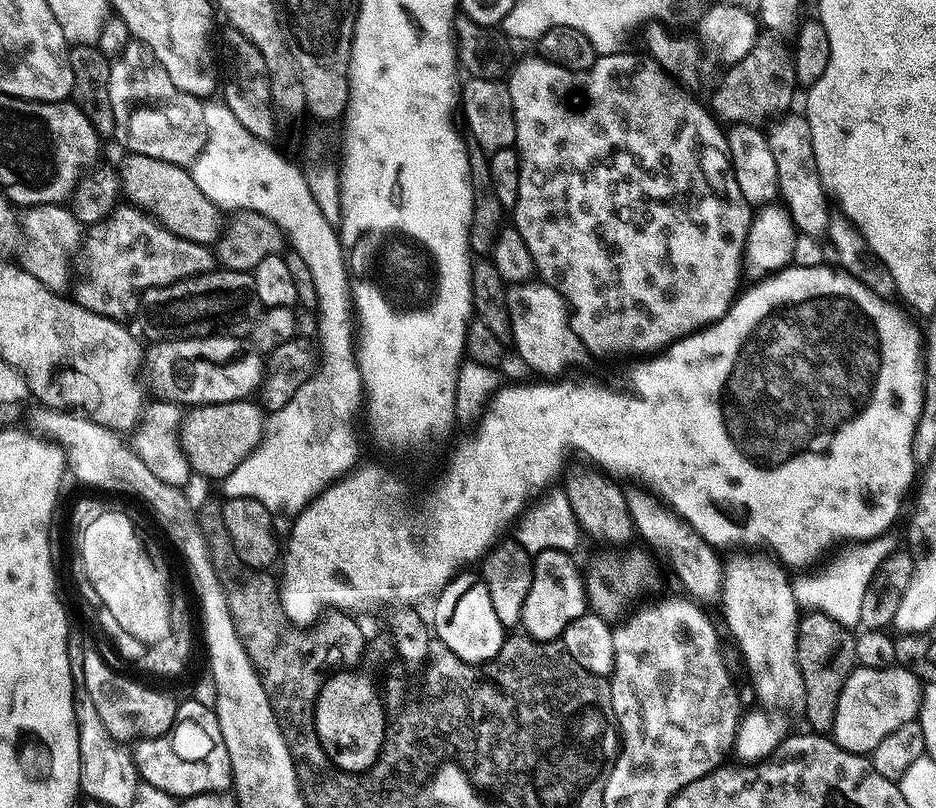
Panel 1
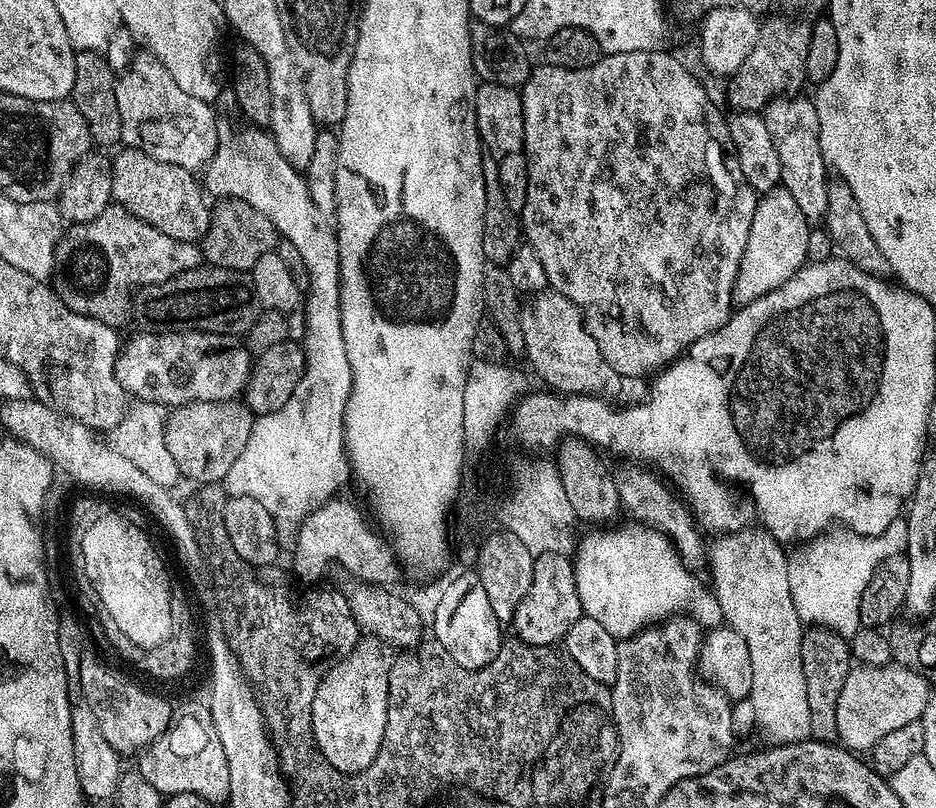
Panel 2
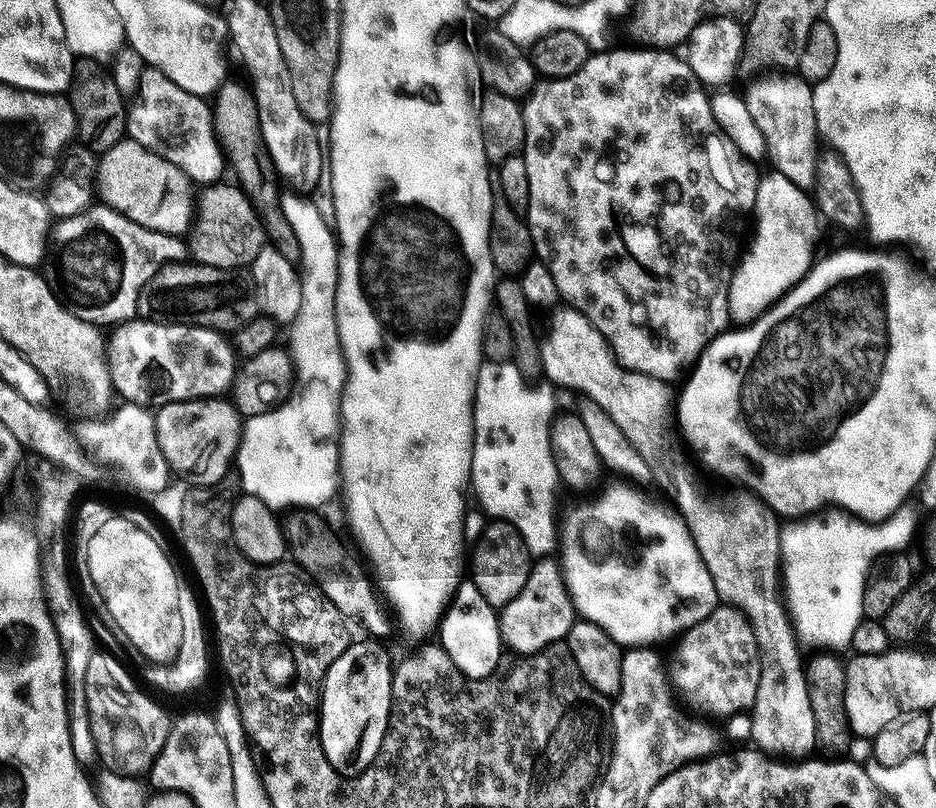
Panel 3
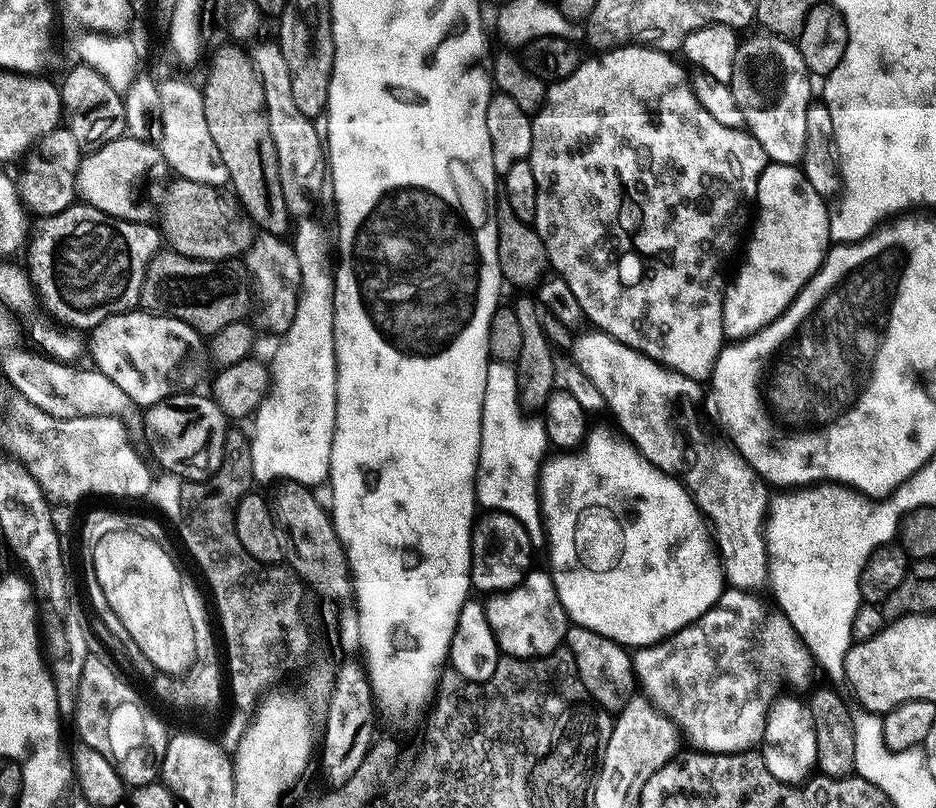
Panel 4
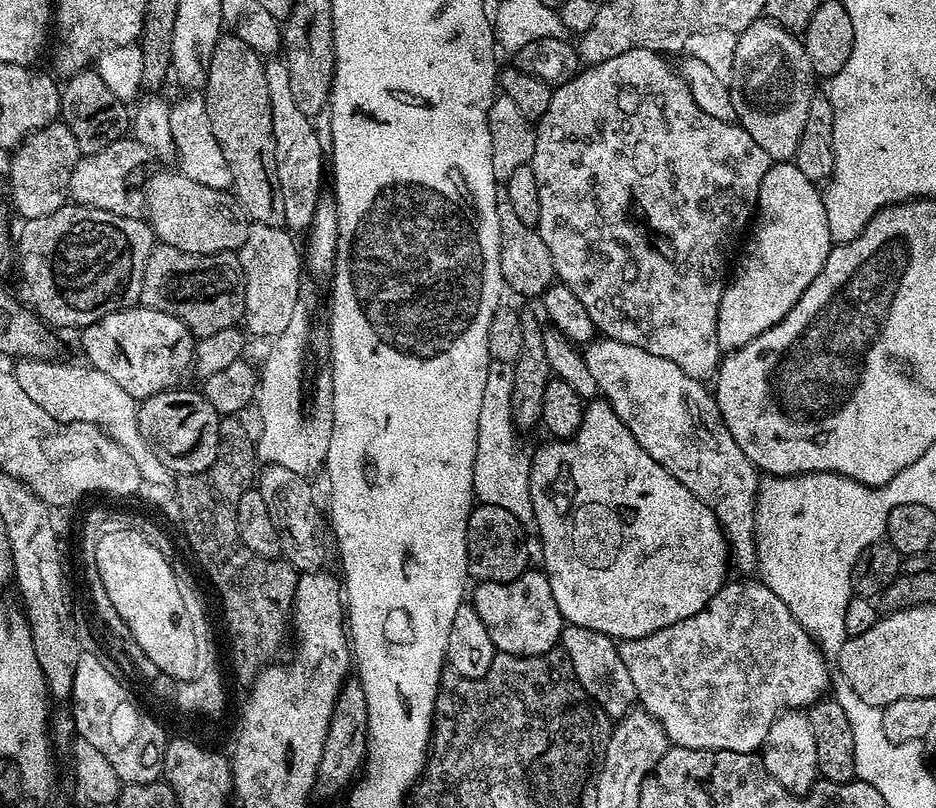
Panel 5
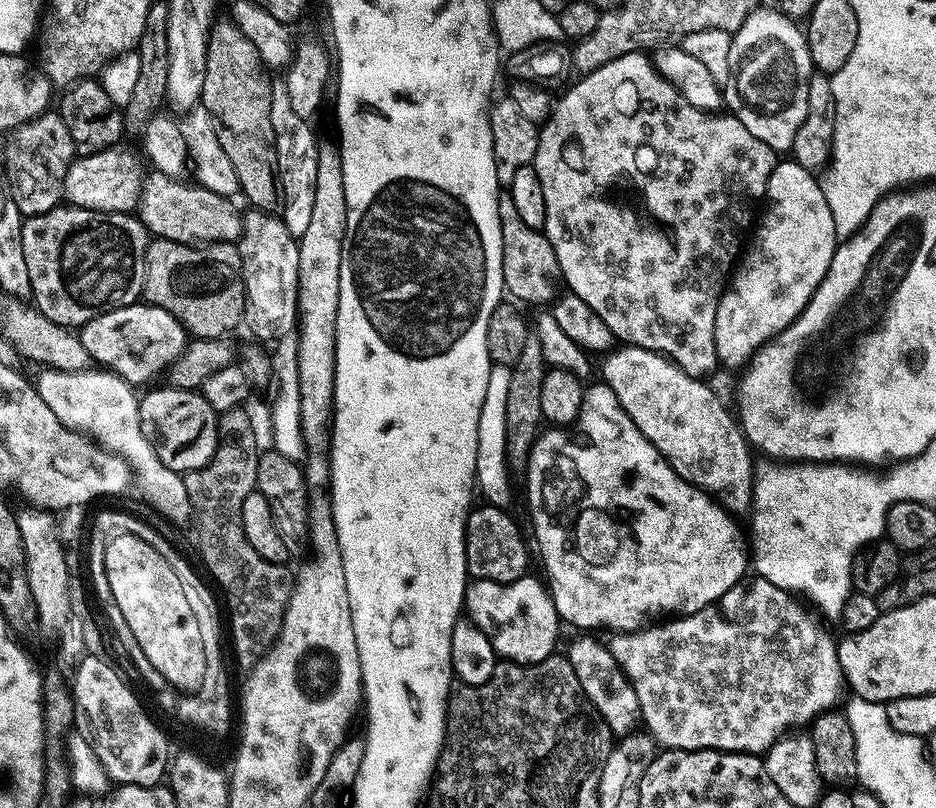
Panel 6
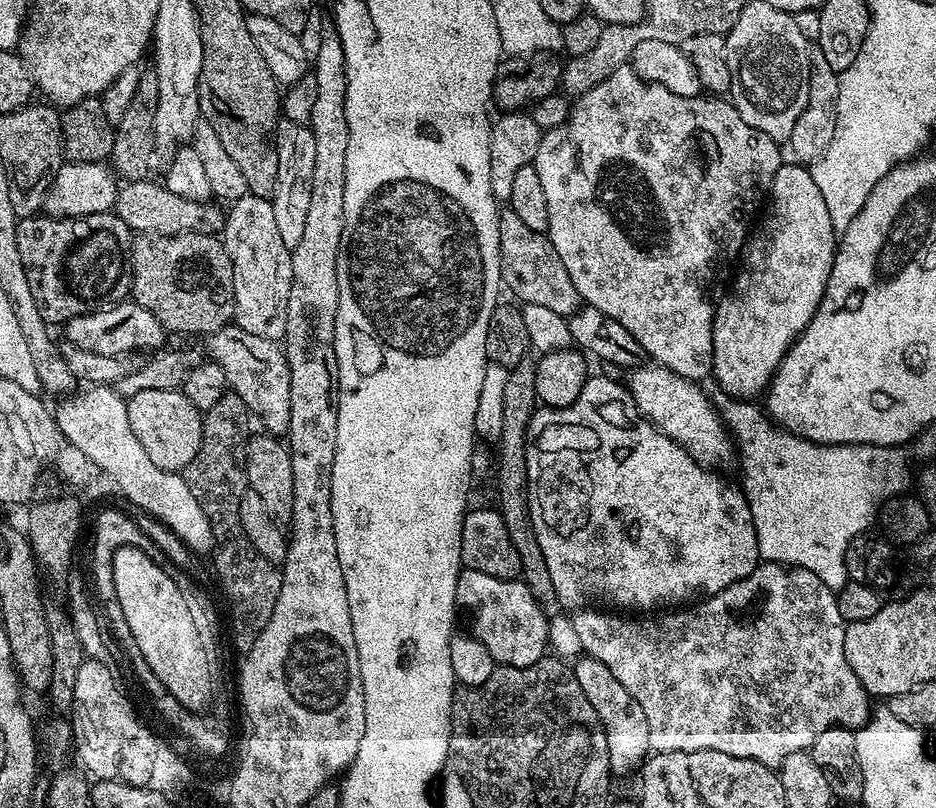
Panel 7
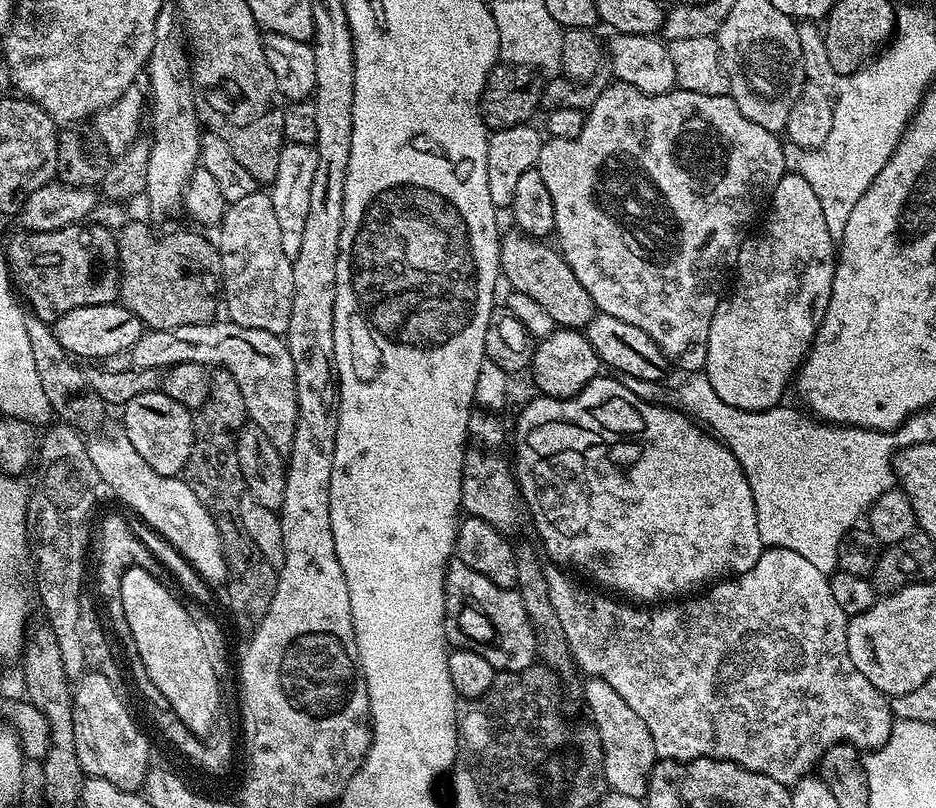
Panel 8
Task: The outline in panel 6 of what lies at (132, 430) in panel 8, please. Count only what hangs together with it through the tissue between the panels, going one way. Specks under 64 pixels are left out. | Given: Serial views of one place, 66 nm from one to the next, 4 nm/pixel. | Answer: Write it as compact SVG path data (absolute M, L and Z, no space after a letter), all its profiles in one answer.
M163 386L139 397L138 418L146 442L158 454L162 466L179 472L193 472L206 464L216 449L218 413L204 396L191 388Z

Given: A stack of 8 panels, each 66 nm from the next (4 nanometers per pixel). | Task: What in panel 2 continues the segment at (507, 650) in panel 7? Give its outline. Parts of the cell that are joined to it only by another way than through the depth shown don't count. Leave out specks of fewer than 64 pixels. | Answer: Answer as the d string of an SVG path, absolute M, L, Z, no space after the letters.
M547 552L534 559L534 578L530 582L530 590L526 590L526 598L518 602L518 608L514 610L510 627L513 628L515 639L522 644L533 644L542 646L543 644L555 645L563 641L564 635L574 626L574 622L579 620L582 615L578 590L576 589L576 572L574 564L565 553Z

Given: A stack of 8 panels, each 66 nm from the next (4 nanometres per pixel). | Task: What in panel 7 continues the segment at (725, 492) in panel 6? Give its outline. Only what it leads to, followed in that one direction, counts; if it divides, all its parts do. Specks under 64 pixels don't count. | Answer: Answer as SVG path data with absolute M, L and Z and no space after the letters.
M648 362L639 368L631 369L629 380L626 380L628 393L632 396L632 403L640 411L644 419L649 420L662 434L666 434L671 440L676 441L699 463L705 466L716 466L712 464L728 464L734 460L734 440L730 435L725 423L720 418L713 401L703 392L701 385L694 380L687 380L678 374L674 374L668 368L662 368L655 363Z

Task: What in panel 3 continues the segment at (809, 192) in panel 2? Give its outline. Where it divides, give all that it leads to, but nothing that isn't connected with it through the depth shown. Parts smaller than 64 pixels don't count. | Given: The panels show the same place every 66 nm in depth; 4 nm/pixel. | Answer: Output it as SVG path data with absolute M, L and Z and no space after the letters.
M760 74L753 80L756 81L749 86L748 92L743 93L743 98L750 110L750 118L754 118L754 122L758 122L758 130L762 130L762 138L768 147L767 159L772 159L771 167L790 178L794 186L811 189L816 179L818 155L813 85L799 74Z

